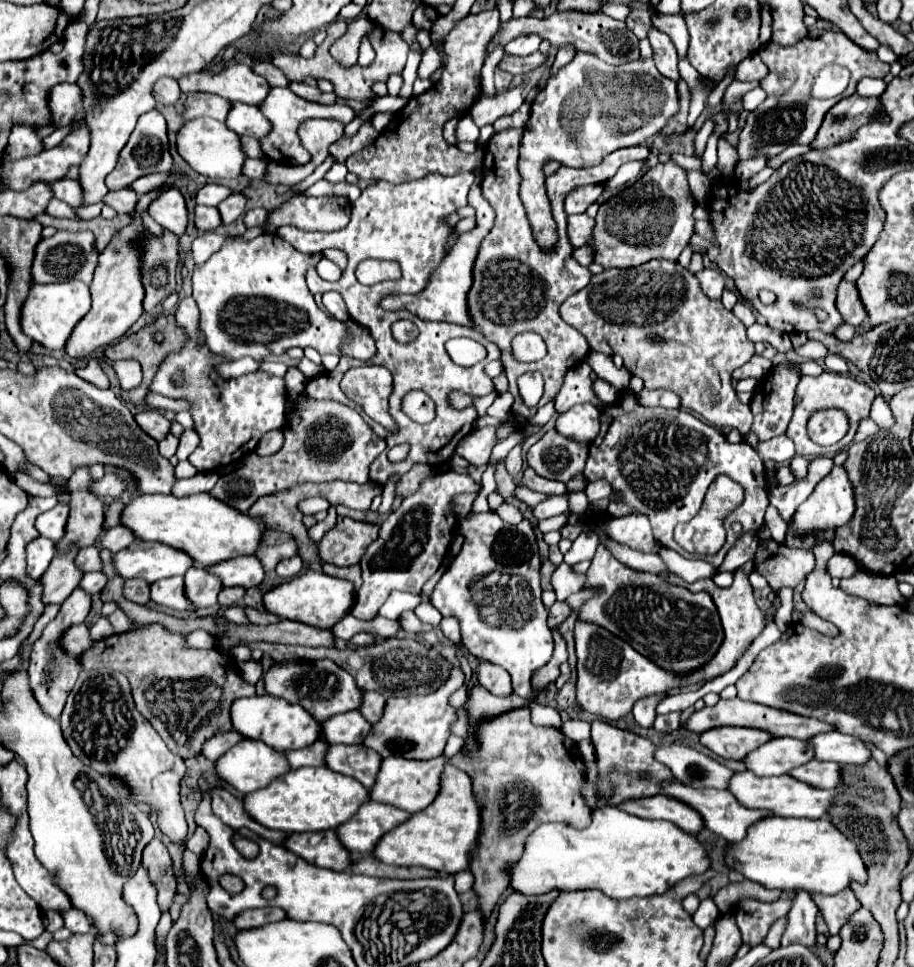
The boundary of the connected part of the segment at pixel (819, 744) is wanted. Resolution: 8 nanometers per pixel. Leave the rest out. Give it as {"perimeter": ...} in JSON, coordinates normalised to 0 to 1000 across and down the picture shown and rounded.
{"perimeter":[[[918,756],[898,758],[887,764],[887,770],[892,775],[892,785],[900,787],[916,787],[920,791],[944,791],[953,785],[953,777],[942,764]]]}

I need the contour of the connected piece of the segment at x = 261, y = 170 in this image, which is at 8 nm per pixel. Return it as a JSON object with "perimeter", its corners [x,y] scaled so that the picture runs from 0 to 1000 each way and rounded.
{"perimeter":[[[270,164],[266,173],[266,181],[272,185],[288,185],[292,181],[292,169],[283,164]]]}

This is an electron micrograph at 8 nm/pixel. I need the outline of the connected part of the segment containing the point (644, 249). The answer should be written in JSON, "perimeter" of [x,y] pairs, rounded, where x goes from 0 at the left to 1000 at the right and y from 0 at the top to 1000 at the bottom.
{"perimeter":[[[739,166],[721,169],[719,173],[712,173],[695,191],[682,195],[673,206],[666,206],[655,214],[653,220],[653,233],[649,239],[649,251],[651,257],[651,272],[658,272],[660,276],[697,276],[712,268],[732,268],[741,270],[747,255],[754,251],[754,245],[760,241],[756,239],[756,210],[760,216],[760,206],[756,202],[754,189],[752,189],[752,177],[743,173]]]}

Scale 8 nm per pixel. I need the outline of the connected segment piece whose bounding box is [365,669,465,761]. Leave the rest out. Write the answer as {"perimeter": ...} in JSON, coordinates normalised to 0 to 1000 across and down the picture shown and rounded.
{"perimeter":[[[496,692],[493,700],[478,715],[452,721],[430,721],[423,723],[421,737],[412,750],[408,750],[406,760],[399,764],[399,772],[410,775],[417,783],[434,781],[443,785],[474,785],[487,775],[493,760],[493,750],[500,746],[500,733],[491,727],[491,721],[507,708],[509,698],[504,692]]]}

